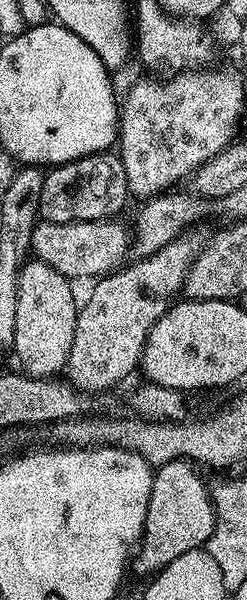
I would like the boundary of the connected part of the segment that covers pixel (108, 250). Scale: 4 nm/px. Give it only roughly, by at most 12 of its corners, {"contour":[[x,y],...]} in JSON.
{"contour":[[114,218],[43,219],[34,258],[67,279],[124,266],[133,235]]}

